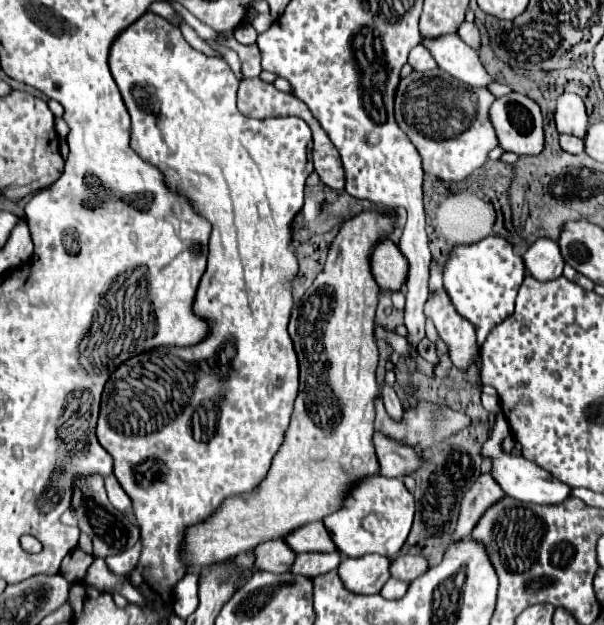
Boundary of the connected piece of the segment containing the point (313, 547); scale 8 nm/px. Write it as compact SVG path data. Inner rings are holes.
M322 521L318 523L308 523L294 535L288 535L284 539L296 553L328 553L328 551L338 551L334 545L332 537L328 535L328 529L324 527Z

